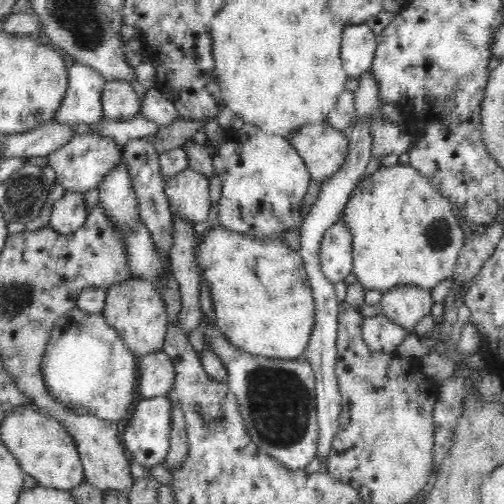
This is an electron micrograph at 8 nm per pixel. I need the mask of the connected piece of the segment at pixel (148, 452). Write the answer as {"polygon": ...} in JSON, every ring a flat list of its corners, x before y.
{"polygon":[[168,395,152,399,142,399,134,408,134,414,124,430,122,442,126,450,130,450,131,460,140,464,145,469,163,464,170,448,170,432,172,432,172,421,170,421,170,409,172,399]]}

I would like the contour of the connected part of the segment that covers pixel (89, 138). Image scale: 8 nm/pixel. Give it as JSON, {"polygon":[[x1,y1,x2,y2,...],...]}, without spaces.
{"polygon":[[87,131,73,136,64,146,61,146,48,157,48,164,54,169,55,182,62,185,66,191,83,193,97,188,102,179,123,159,122,147,113,139,97,134,87,134]]}

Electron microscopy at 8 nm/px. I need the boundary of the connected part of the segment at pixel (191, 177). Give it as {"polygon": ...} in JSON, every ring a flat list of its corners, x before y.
{"polygon":[[188,167,165,180,170,212,180,220,205,222,210,210,209,178]]}

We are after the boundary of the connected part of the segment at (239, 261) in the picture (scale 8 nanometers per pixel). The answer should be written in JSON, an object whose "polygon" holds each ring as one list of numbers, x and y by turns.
{"polygon":[[220,224,203,234,195,251,201,278,209,286,214,323,228,342,246,354,274,359,302,358,311,337,315,311,302,257,280,239,262,240,226,230]]}

